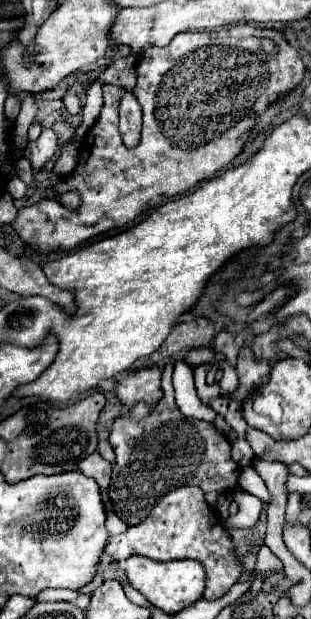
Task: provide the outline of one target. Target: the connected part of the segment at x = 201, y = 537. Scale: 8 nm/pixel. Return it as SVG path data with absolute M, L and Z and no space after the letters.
M185 485L169 491L159 503L151 509L149 517L139 525L129 527L121 535L113 535L103 551L111 563L123 563L131 555L143 555L155 561L171 561L171 559L197 559L203 563L207 571L207 589L203 593L205 599L221 597L229 591L231 585L239 581L241 565L233 555L233 543L223 527L219 515L205 503L203 491L195 485Z

